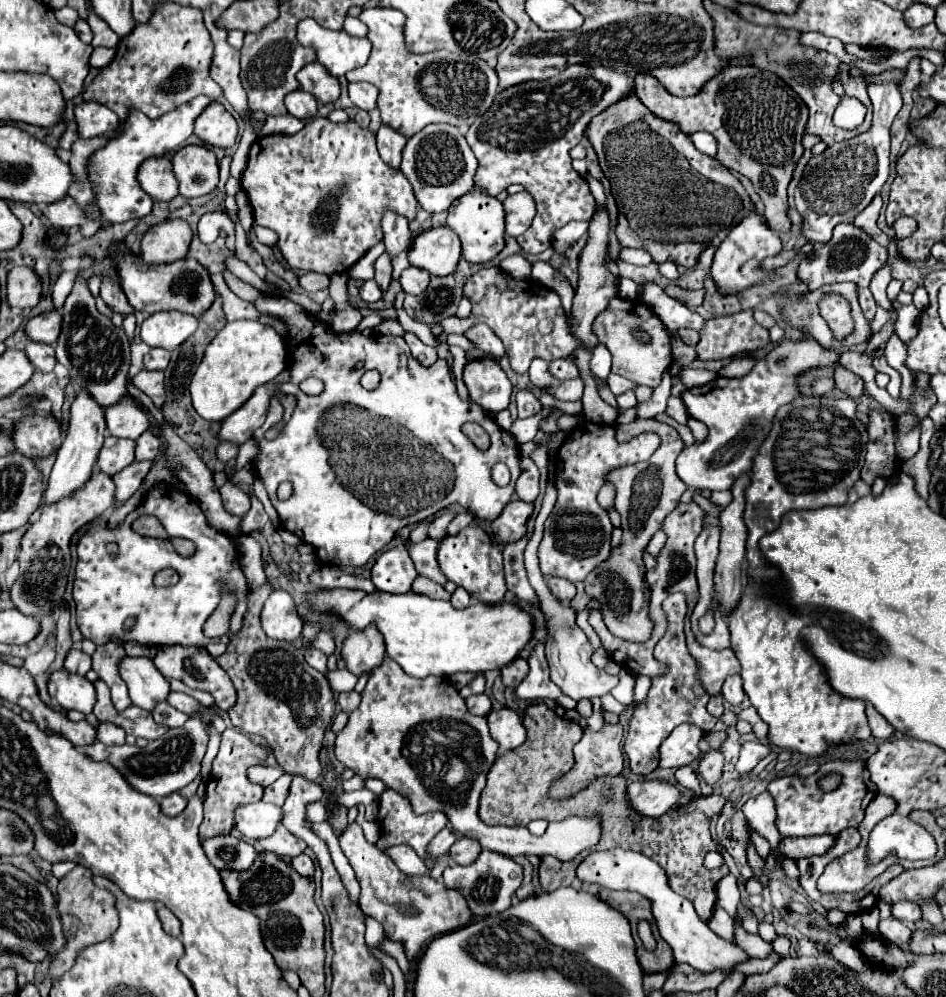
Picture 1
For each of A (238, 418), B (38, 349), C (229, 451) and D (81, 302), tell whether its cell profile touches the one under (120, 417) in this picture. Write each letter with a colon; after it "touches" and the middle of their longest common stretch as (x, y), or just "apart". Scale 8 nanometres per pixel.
A: apart
B: apart
C: apart
D: touches (117, 402)

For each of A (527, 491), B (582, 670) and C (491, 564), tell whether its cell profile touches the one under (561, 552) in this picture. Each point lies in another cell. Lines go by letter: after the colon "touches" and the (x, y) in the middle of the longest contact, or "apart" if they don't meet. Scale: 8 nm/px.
A: apart
B: touches (543, 531)
C: apart

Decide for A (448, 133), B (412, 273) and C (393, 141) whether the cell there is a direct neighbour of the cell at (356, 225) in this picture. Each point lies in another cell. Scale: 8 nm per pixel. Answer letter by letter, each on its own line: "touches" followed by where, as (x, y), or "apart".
A: touches (411, 186)
B: apart
C: touches (382, 158)

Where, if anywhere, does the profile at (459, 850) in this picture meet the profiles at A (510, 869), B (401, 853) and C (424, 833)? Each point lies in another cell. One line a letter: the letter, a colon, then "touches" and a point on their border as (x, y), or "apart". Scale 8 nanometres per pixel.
A: touches (471, 862)
B: apart
C: apart

